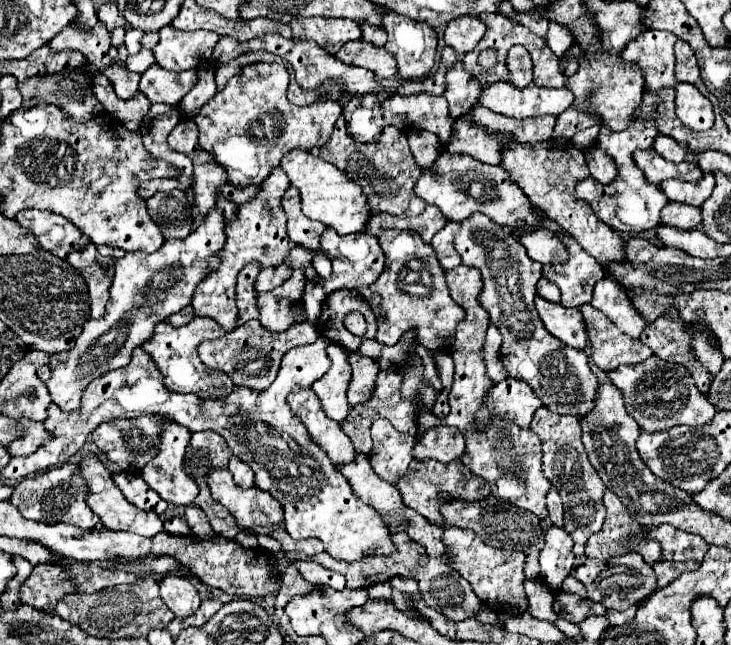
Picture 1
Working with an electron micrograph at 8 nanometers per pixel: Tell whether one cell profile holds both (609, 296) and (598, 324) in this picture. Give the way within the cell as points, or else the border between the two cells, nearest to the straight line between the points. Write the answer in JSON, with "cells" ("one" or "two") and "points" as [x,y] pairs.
{"cells":"two","points":[[589,304],[593,306],[593,308],[599,310],[599,312],[602,312],[623,334],[626,334],[627,336],[630,336],[634,339],[640,338]]}

